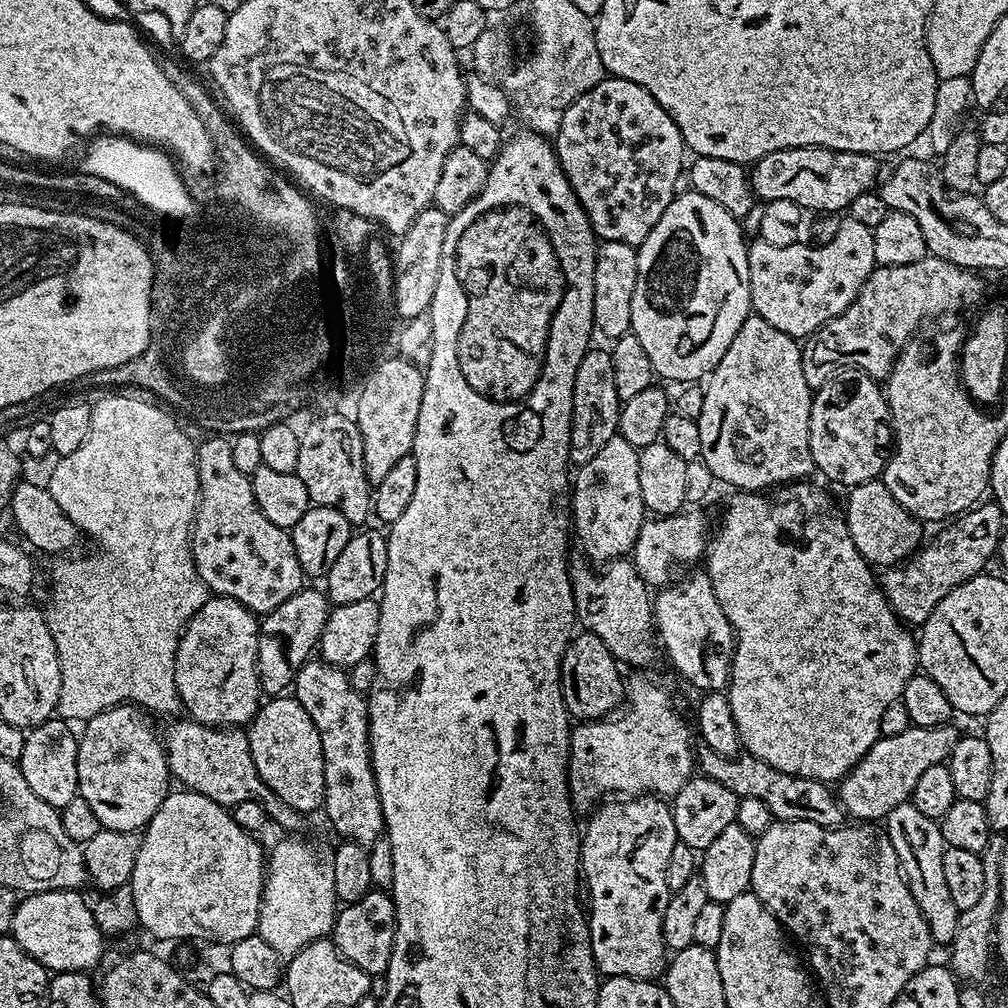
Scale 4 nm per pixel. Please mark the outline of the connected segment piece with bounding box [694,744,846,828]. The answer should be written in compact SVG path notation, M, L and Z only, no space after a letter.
M699 745L694 752L697 769L705 776L721 782L728 790L739 797L750 797L766 802L772 817L778 820L797 820L798 822L818 822L818 826L839 828L845 823L846 813L837 795L827 783L807 780L782 770L774 770L770 762L762 762L747 754L726 756Z

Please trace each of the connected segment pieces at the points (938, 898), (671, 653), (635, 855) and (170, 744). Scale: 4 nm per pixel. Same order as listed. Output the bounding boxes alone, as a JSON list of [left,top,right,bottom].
[[886,802,960,945],[652,570,736,693],[580,796,677,981],[162,718,305,834]]

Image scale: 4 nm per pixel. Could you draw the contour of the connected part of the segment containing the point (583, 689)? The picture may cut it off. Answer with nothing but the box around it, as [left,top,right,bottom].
[560,631,626,721]

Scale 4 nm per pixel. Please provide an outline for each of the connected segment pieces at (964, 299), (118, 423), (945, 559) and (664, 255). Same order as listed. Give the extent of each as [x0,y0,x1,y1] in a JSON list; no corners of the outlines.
[[800,254,984,390],[44,394,210,722],[879,502,1006,626],[630,190,752,382]]

